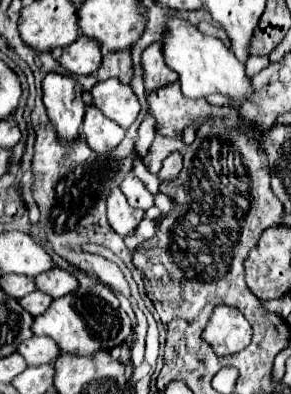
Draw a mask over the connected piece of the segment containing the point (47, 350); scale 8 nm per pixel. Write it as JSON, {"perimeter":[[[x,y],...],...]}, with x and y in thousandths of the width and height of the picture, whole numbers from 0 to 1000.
{"perimeter":[[[113,850],[86,871],[72,871],[72,881],[58,881],[58,896],[93,916],[93,926],[182,921],[182,911],[196,911],[196,901],[203,901],[196,871],[182,871],[182,860],[127,855],[127,850]]]}

